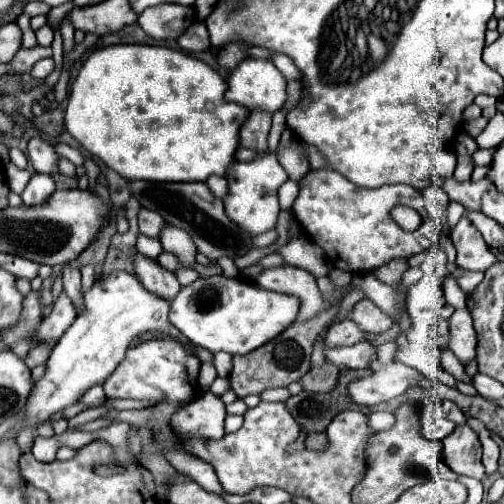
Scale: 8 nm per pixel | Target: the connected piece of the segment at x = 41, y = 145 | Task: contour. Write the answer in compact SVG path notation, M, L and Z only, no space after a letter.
M32 137L28 141L28 159L32 161L34 169L40 173L58 173L58 155L50 143L40 137Z

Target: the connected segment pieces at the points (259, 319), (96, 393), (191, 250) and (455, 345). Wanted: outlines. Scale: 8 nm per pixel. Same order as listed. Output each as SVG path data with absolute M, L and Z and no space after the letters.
M212 275L200 277L188 287L182 287L172 301L168 319L184 337L212 353L226 351L230 355L246 355L274 339L286 329L286 325L294 323L298 305L296 297L266 291L248 281Z
M94 385L94 387L90 387L80 399L78 399L78 403L82 403L84 407L98 407L98 405L102 405L106 401L106 395L104 395L104 389L102 389L102 385Z
M168 225L162 235L160 235L162 247L164 251L170 251L174 255L180 257L180 261L184 265L192 265L194 263L194 255L198 253L196 247L192 245L194 241L190 241L190 237L186 233L182 233L182 229L174 229L172 225Z
M456 309L450 317L450 349L462 363L476 357L476 333L470 319L466 309Z

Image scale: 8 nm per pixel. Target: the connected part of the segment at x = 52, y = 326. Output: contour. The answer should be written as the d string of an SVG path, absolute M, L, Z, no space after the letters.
M66 293L60 295L60 299L54 303L52 313L44 317L44 321L38 327L38 341L42 345L56 345L58 339L64 335L64 331L74 323L76 313L72 307L72 301L66 297Z

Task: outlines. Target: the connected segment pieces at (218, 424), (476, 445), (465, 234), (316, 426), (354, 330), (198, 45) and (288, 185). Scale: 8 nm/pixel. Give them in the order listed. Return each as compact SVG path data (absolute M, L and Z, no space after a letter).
M206 393L204 397L184 405L184 409L178 409L172 415L170 427L172 431L176 427L180 435L192 439L220 439L224 435L224 419L224 403L216 395Z
M468 425L456 427L454 433L442 441L442 457L444 463L458 475L474 477L478 481L486 477L482 465L482 445Z
M466 217L460 219L456 229L452 229L450 237L458 251L456 263L460 267L468 271L486 271L492 263L496 263L496 257L490 253L480 231Z
M360 369L360 371L342 371L338 385L330 393L308 393L302 391L294 397L290 397L284 405L292 413L292 417L298 421L300 429L310 435L324 431L326 425L342 411L346 409L356 409L362 413L372 413L374 407L362 407L350 399L348 393L348 383L354 379L368 377L372 371L370 369Z
M344 319L336 325L332 325L328 329L328 335L326 335L326 345L328 347L334 347L334 345L354 345L358 341L364 339L364 333L362 329L358 329L358 325L352 325L350 319Z
M196 21L180 39L178 39L180 47L184 51L190 53L198 53L198 51L208 51L210 49L210 37L208 37L208 29L202 21Z
M286 181L280 189L278 189L278 201L280 201L280 209L282 211L288 211L290 207L292 207L292 203L294 203L294 199L296 199L296 195L298 195L298 183L296 181Z

